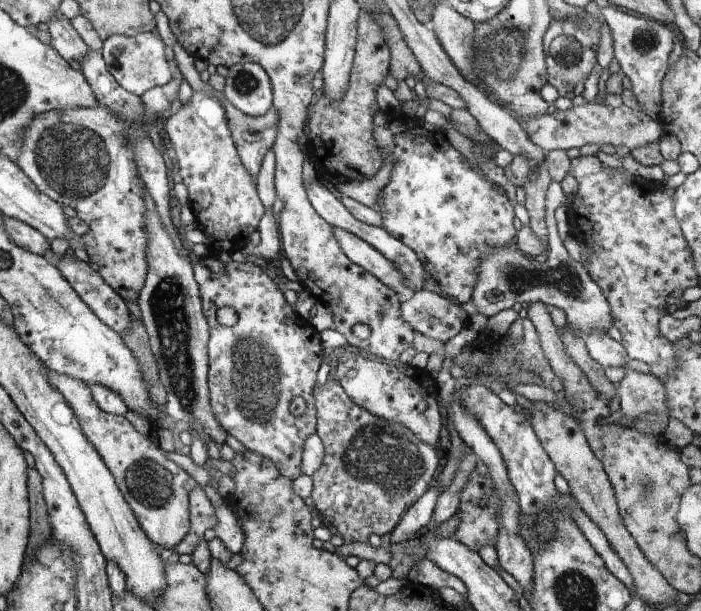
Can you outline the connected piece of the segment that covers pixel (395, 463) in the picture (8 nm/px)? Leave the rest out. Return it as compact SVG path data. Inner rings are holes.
M336 379L316 388L315 395L322 417L318 436L325 448L322 464L312 475L313 490L310 496L316 511L324 516L329 527L336 528L336 532L347 545L368 543L371 534L382 536L391 533L406 514L407 508L427 494L426 490L430 488L436 466L440 464L438 452L434 454L434 448L426 441L419 440L415 432L406 425L396 421L388 422L384 417L376 416L357 405L348 396L343 384L338 383Z

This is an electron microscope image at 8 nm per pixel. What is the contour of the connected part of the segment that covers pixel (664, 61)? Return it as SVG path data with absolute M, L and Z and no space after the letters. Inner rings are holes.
M615 6L600 8L600 17L611 28L615 59L621 70L630 78L635 99L643 106L644 112L658 120L661 112L661 84L669 70L668 56L672 46L679 38L679 33L670 25L659 23L654 19L640 18L632 13L620 12Z

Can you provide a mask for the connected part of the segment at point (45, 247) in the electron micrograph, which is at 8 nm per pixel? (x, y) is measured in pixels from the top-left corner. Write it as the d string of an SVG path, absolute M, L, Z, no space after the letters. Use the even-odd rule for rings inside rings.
M3 215L2 219L7 235L20 248L46 256L46 252L51 248L51 243L43 233L32 228L32 225L26 224L24 221L6 215Z

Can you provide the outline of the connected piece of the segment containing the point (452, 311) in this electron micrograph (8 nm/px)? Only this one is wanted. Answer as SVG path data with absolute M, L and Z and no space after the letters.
M416 291L409 299L402 301L401 317L420 334L446 343L465 327L468 315L461 304L450 300L436 291Z

